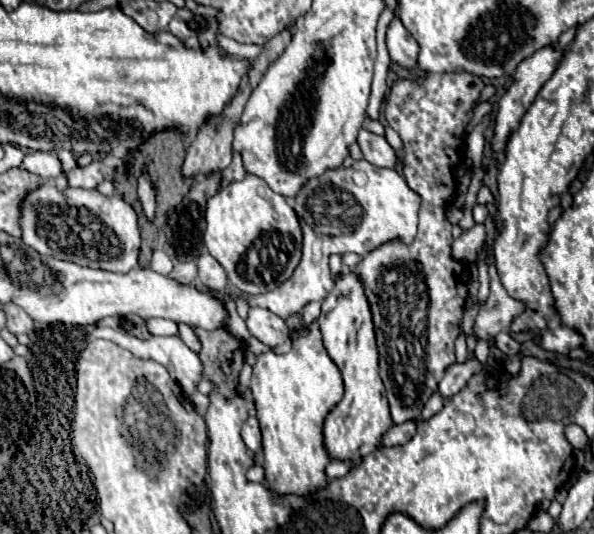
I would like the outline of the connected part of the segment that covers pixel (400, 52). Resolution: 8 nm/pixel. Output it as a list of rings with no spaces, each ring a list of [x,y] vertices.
[[[395,17],[387,27],[387,49],[389,49],[389,55],[393,61],[397,61],[399,65],[403,65],[407,69],[415,69],[419,45],[409,35],[409,31],[403,27],[399,17]]]

